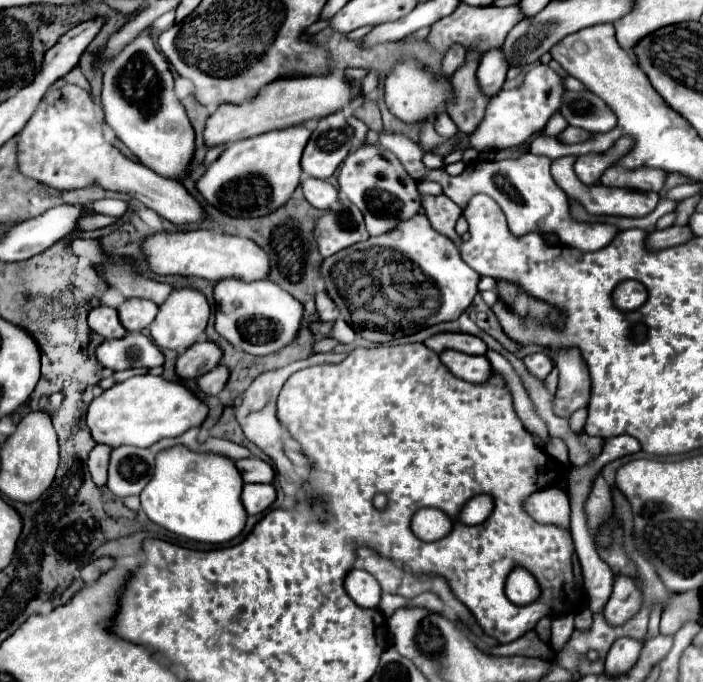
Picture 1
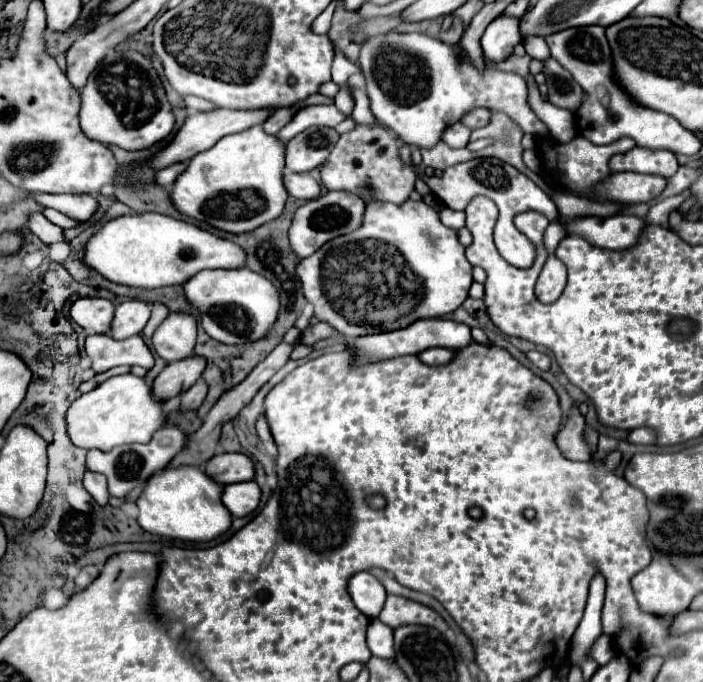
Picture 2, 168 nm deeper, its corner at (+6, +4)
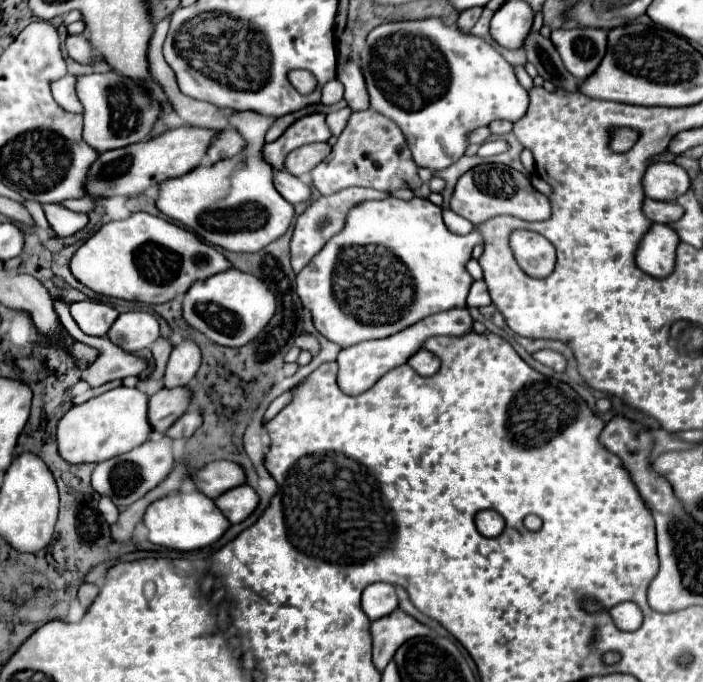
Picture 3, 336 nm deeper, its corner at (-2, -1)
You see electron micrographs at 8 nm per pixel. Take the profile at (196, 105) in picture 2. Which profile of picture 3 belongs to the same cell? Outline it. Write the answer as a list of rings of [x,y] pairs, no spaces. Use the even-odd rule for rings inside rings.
[[[220,109],[220,113],[228,119],[230,127],[234,127],[246,139],[246,147],[238,155],[234,155],[234,159],[224,159],[224,161],[212,163],[212,165],[200,165],[186,175],[166,179],[164,183],[160,183],[160,195],[158,195],[156,207],[166,217],[180,221],[186,229],[194,231],[202,241],[206,241],[210,245],[218,245],[218,247],[224,247],[224,249],[236,251],[236,253],[256,253],[262,247],[266,247],[268,243],[272,243],[274,239],[278,239],[280,235],[284,235],[294,217],[294,205],[288,203],[286,199],[282,199],[282,195],[278,195],[278,191],[274,187],[276,171],[264,159],[264,153],[262,153],[262,149],[266,145],[264,135],[266,135],[268,127],[274,123],[274,119],[254,113],[254,111]]]

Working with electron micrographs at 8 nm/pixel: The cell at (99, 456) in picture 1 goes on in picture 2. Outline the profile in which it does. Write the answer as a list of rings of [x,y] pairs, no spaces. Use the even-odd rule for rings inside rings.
[[[86,472],[84,474],[84,486],[86,490],[90,492],[90,496],[100,504],[100,506],[106,506],[108,500],[110,500],[110,494],[106,490],[106,478],[102,478],[102,474],[90,474]]]

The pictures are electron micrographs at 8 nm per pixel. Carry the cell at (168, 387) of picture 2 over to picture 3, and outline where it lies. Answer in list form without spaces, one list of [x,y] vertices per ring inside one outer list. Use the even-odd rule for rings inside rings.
[[[174,387],[160,389],[150,397],[148,403],[148,419],[154,431],[166,431],[184,411],[188,409],[192,399],[190,387]]]

